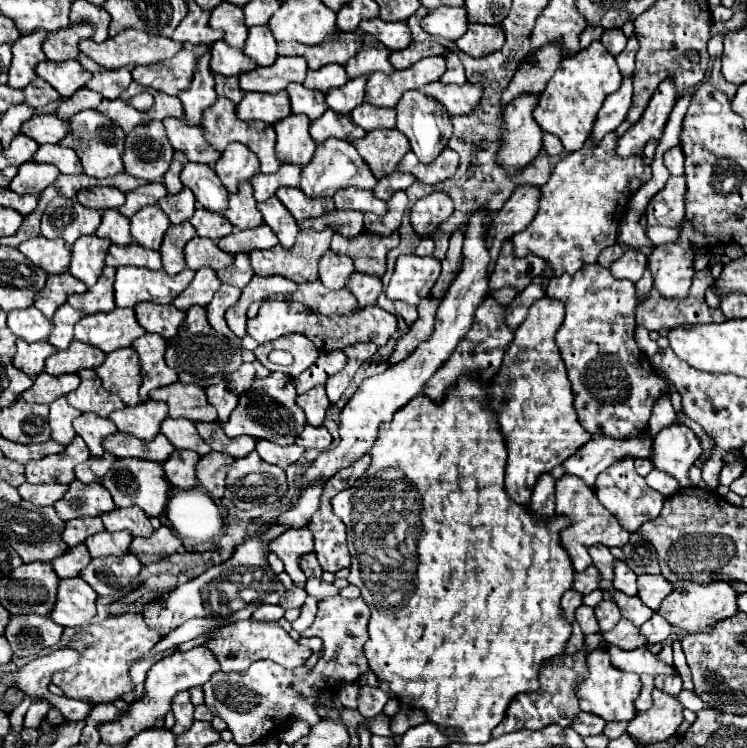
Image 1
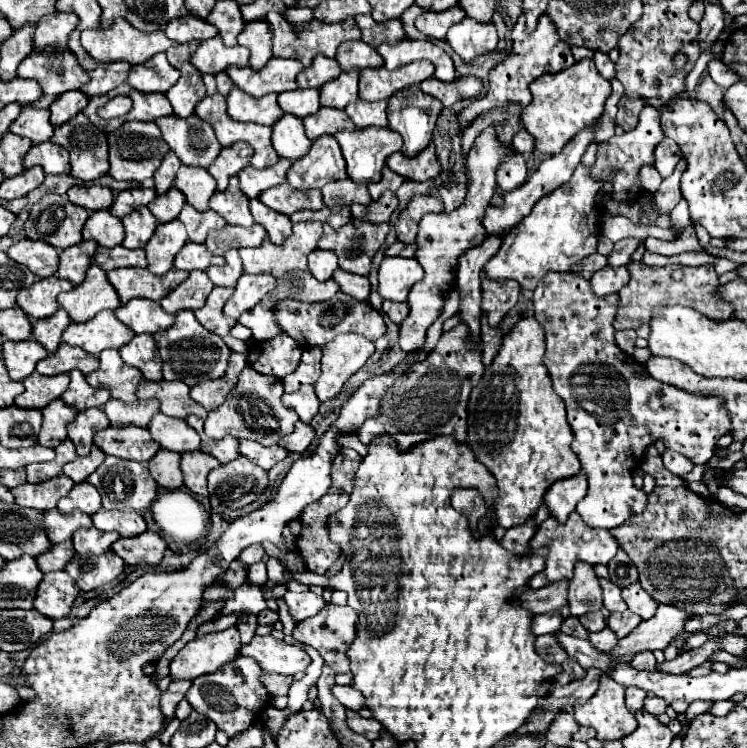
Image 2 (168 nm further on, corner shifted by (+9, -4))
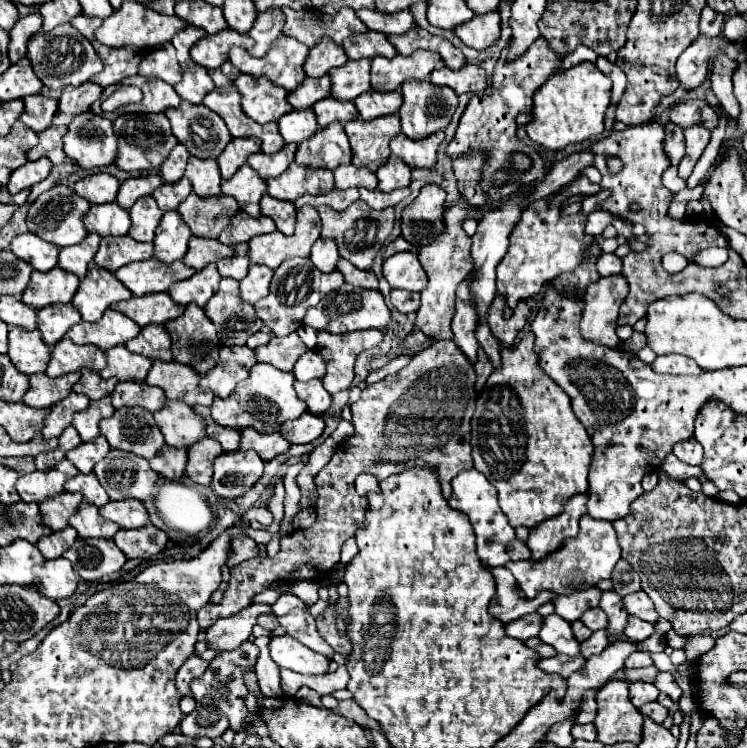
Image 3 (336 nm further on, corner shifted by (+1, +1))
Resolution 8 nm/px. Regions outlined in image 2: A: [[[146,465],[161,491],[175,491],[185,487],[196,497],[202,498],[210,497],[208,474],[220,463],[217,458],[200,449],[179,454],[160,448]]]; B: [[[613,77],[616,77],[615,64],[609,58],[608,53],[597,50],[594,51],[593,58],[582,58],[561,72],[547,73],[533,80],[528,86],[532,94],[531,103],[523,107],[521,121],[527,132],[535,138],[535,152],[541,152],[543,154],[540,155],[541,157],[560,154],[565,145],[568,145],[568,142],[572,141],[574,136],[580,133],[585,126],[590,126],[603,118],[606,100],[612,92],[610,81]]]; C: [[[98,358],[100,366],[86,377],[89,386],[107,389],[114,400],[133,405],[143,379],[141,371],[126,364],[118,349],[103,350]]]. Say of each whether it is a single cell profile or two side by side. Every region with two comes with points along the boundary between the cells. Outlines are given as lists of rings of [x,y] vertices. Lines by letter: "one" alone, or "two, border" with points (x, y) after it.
A: two, border (182, 454), (179, 466), (184, 486)
B: two, border (591, 59), (594, 61), (594, 66), (598, 72), (610, 80)
C: one

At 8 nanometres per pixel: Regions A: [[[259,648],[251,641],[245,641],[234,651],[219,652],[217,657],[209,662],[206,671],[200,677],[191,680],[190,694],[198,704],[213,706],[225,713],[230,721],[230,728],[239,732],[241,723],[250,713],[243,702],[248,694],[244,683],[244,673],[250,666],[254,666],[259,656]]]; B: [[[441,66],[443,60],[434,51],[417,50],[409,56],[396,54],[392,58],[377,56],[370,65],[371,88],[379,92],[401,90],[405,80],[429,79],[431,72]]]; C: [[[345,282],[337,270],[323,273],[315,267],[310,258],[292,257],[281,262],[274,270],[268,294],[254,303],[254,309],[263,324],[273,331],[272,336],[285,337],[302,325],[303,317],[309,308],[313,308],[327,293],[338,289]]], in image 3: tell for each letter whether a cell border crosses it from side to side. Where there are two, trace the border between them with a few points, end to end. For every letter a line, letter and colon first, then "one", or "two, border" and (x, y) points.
A: one
B: one
C: one

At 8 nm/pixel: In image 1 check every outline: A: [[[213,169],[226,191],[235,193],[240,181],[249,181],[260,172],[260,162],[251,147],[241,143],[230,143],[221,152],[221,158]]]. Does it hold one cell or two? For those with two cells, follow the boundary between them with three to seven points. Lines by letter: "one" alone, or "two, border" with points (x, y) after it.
A: one

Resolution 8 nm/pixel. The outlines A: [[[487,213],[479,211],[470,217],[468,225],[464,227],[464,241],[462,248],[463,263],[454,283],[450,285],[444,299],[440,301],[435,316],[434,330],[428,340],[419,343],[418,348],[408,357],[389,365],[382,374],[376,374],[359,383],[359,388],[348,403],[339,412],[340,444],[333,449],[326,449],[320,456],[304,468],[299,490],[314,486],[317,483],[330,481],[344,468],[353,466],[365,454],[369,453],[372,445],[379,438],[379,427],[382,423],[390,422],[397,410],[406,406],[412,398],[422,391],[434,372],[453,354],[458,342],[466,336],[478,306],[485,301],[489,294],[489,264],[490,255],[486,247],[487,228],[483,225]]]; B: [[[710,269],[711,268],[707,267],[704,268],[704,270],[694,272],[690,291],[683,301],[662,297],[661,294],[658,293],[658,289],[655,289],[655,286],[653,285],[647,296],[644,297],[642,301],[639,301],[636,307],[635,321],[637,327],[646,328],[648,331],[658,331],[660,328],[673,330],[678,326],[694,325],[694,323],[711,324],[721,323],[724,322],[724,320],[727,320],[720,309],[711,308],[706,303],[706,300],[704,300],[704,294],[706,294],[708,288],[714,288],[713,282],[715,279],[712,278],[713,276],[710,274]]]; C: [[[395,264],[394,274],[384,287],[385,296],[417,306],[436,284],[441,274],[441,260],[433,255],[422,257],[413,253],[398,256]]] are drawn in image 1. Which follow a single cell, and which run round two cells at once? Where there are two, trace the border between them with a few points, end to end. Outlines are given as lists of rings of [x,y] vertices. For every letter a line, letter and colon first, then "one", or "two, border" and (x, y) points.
A: one
B: one
C: one

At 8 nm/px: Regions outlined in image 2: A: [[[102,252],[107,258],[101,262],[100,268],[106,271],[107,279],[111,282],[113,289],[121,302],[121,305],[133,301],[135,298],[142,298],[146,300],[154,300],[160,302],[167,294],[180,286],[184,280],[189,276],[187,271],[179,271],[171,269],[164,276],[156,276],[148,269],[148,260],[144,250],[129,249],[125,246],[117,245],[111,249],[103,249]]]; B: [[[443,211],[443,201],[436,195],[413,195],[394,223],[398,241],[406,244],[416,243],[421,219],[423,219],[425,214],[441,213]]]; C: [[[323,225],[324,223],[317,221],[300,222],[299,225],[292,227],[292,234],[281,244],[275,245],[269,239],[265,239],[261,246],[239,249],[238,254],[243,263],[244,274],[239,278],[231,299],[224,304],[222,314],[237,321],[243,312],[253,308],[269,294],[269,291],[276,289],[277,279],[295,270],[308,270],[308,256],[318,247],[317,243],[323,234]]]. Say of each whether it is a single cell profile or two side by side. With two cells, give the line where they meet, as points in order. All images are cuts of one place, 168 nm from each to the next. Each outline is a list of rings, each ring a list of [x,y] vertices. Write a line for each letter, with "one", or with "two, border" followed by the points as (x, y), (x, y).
A: two, border (147, 269), (138, 266), (116, 266), (106, 271)
B: one
C: two, border (244, 273), (269, 273), (276, 279)

